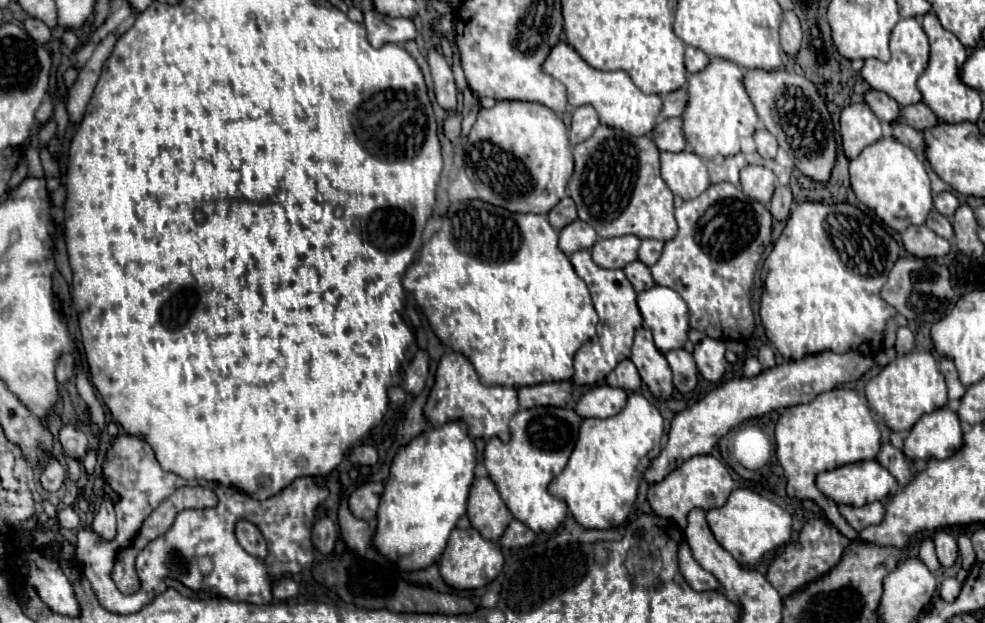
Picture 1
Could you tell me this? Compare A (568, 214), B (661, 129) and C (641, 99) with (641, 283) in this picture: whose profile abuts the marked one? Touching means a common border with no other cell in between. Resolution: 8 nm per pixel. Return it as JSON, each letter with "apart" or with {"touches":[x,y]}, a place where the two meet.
{"A":"apart","B":"apart","C":"apart"}

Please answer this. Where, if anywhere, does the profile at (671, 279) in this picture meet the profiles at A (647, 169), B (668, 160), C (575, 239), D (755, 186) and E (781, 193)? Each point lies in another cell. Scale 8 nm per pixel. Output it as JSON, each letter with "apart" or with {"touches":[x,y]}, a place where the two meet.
{"A":{"touches":[674,218]},"B":{"touches":[692,197]},"C":"apart","D":{"touches":[755,200]},"E":{"touches":[771,214]}}

